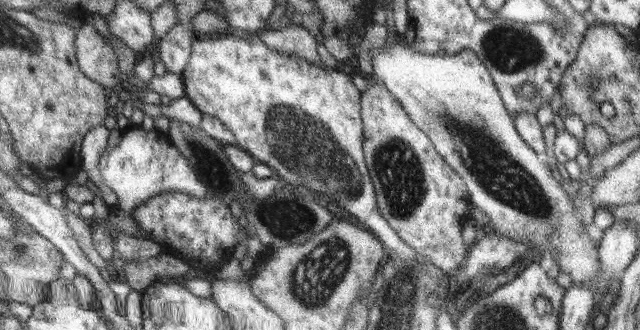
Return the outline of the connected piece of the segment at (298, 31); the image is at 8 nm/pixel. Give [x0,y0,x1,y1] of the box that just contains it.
[259,23,324,66]

